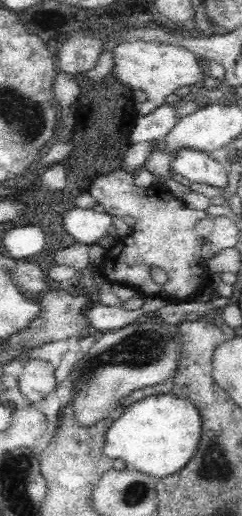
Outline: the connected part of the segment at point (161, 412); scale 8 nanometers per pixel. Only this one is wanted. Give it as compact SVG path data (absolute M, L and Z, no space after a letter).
M151 395L131 404L116 419L105 433L103 451L109 459L122 462L130 469L140 471L154 478L167 477L179 471L195 453L201 433L200 411L189 400L179 399L175 395Z

